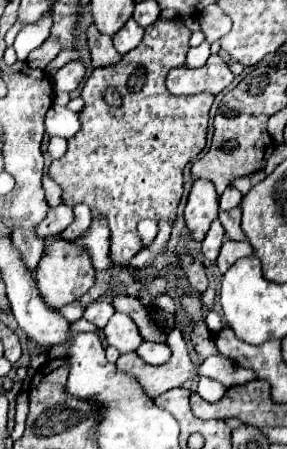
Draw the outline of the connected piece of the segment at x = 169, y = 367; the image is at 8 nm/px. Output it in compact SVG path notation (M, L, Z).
M178 328L168 334L168 346L172 348L172 358L162 366L152 366L144 362L136 352L130 352L120 354L116 368L124 374L134 376L150 398L156 398L172 388L180 388L196 376L196 364L190 360L184 336Z

